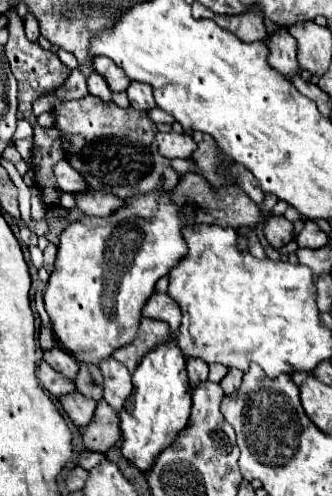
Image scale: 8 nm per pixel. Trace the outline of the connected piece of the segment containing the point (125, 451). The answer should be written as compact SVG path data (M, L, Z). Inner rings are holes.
M176 339L166 341L152 349L142 363L136 367L132 375L134 391L126 399L120 417L120 431L122 431L122 445L120 451L126 461L130 461L142 473L152 469L156 455L170 447L182 427L186 427L190 417L190 383L186 373L186 359L176 345Z

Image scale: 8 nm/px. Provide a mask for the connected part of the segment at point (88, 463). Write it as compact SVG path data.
M82 451L78 457L77 465L82 467L83 469L89 471L92 467L95 467L103 461L105 456L100 453L94 453L92 451Z

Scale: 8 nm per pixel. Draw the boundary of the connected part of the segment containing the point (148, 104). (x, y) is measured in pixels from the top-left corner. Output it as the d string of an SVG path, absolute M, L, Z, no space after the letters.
M132 81L128 87L128 97L134 109L138 111L150 111L156 107L154 97L152 97L152 87L148 83L140 83L140 81Z

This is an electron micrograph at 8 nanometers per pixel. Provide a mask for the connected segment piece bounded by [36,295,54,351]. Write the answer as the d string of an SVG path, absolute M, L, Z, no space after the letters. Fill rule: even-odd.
M36 295L36 309L38 309L38 315L42 319L42 325L40 325L40 349L42 351L50 351L54 347L54 335L52 335L52 325L50 325L50 319L46 315L46 309L44 309L44 301L42 301L42 295Z

